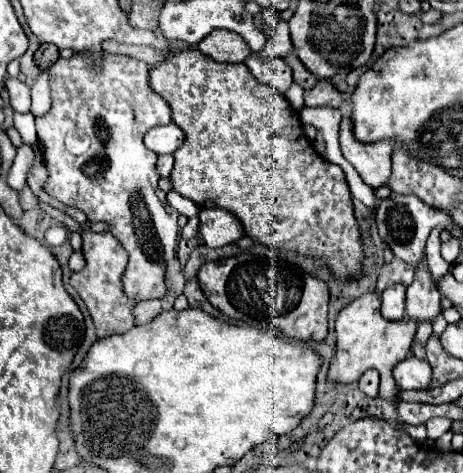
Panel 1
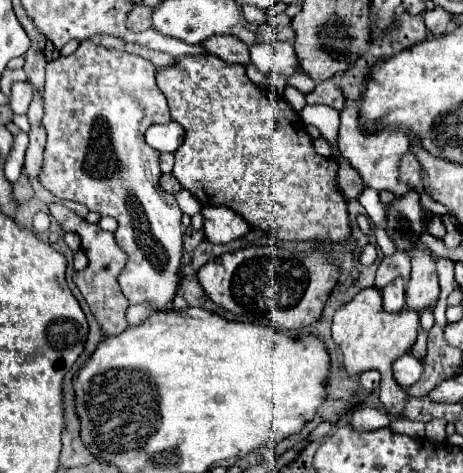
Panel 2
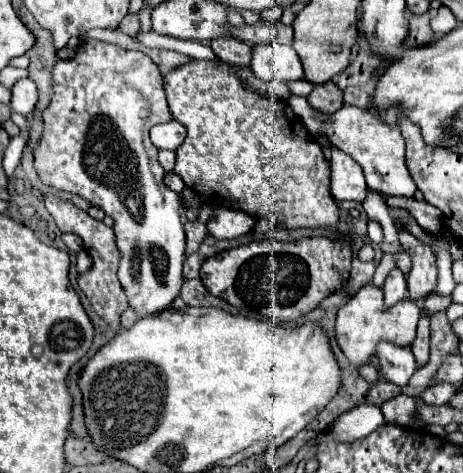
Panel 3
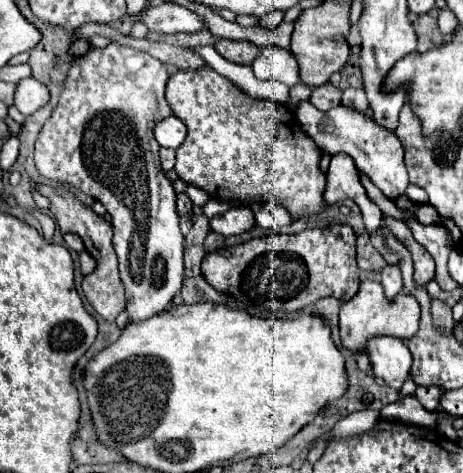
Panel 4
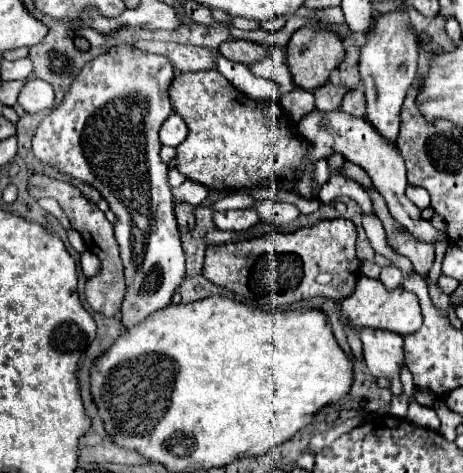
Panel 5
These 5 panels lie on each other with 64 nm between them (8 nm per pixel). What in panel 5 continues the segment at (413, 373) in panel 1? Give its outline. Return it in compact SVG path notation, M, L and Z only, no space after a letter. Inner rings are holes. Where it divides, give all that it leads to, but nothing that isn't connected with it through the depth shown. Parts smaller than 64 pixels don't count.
M360 330L362 350L364 350L364 362L368 370L380 378L390 378L392 382L392 394L400 396L404 392L400 384L400 368L404 366L404 354L402 354L402 336L386 330Z

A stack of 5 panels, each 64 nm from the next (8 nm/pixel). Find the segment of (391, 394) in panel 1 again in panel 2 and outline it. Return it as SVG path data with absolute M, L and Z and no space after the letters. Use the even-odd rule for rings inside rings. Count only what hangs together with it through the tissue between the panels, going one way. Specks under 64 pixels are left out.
M366 288L354 296L348 304L344 304L336 314L334 314L334 324L332 324L332 338L342 350L344 358L344 368L350 376L362 374L364 370L376 368L382 374L382 384L380 384L380 400L386 410L396 410L396 416L404 414L404 406L408 402L408 394L392 380L392 360L396 356L402 356L406 350L416 340L416 332L420 326L420 314L416 314L410 308L402 308L400 312L386 312L382 308L382 296L380 290L376 288Z

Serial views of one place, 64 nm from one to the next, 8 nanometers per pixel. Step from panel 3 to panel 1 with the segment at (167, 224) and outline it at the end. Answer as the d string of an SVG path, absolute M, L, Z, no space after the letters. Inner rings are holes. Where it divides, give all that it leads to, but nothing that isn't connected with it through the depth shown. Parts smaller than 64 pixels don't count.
M84 52L74 54L72 58L64 60L58 58L48 70L50 74L50 88L52 88L52 106L48 114L36 118L38 138L46 144L44 148L44 162L48 170L48 180L44 190L60 200L66 206L74 206L86 212L88 220L92 222L108 222L110 232L118 238L118 242L128 252L130 260L126 272L122 276L124 294L132 300L148 300L148 298L164 298L166 296L166 264L168 260L176 258L176 244L178 244L178 212L168 206L166 194L158 188L160 174L156 172L156 152L148 150L142 142L144 134L152 126L170 124L170 106L168 102L152 92L148 84L150 66L142 60L108 54L104 52L102 64L94 64L92 58ZM76 138L88 138L90 144L84 152L76 152Z

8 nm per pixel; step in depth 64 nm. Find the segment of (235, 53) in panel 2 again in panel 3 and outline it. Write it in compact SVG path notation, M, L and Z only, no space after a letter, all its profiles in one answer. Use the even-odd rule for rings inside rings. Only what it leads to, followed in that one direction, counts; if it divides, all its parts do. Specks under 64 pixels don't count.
M230 36L214 38L214 40L210 40L210 48L226 64L232 64L232 66L250 66L252 46L242 42L242 40L238 40L238 38L230 38Z

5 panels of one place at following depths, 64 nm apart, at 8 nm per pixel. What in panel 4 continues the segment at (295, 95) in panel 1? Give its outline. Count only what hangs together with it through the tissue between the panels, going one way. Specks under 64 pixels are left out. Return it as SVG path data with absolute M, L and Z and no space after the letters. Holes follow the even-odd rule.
M302 102L296 110L296 118L300 122L300 128L316 142L322 154L348 154L356 168L366 172L370 180L382 190L382 194L396 202L400 196L404 196L410 180L404 166L404 150L400 148L400 140L394 132L388 132L386 128L380 128L370 116L362 112L352 112L352 108L336 106L328 112L320 112L310 102Z

